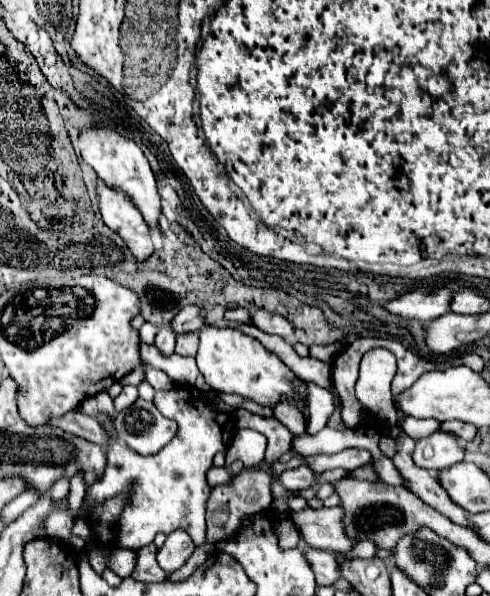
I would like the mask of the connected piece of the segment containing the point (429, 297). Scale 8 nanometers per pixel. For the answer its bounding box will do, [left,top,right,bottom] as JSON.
[383,288,451,322]

